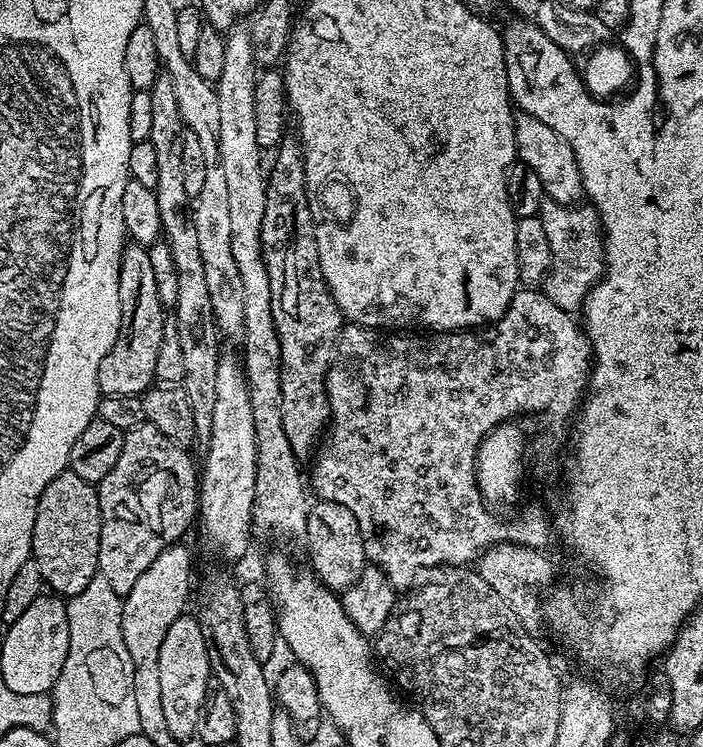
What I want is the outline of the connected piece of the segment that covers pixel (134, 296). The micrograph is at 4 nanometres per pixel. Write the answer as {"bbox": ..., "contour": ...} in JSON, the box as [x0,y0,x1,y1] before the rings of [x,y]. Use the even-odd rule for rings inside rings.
{"bbox":[98,243,166,397],"contour":[[[129,243],[120,256],[120,333],[98,366],[101,397],[140,396],[153,387],[156,378],[154,365],[158,363],[158,346],[162,346],[166,323],[164,315],[166,309],[158,298],[148,248]]]}

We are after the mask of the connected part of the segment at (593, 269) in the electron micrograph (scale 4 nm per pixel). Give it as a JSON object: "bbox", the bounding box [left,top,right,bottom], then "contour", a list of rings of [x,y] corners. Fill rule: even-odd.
{"bbox":[538,198,606,313],"contour":[[[546,198],[538,213],[552,255],[551,269],[542,281],[542,291],[554,306],[570,313],[583,309],[588,291],[600,281],[606,267],[600,213],[591,206],[582,207],[559,204]]]}

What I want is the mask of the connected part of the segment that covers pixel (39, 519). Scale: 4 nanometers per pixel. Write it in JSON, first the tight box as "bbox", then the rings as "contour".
{"bbox":[31,470,100,598],"contour":[[[66,470],[40,495],[34,518],[31,559],[38,562],[45,585],[55,595],[71,598],[82,594],[98,574],[99,553],[100,493],[93,484]]]}

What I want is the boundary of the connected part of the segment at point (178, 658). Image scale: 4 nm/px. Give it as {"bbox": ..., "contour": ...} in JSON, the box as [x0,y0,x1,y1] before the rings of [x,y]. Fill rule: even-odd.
{"bbox":[159,615,213,728],"contour":[[[180,615],[170,626],[170,630],[163,639],[162,648],[159,651],[159,683],[162,685],[163,713],[168,712],[166,720],[188,720],[188,724],[180,724],[180,728],[193,728],[192,720],[198,722],[200,711],[204,708],[204,700],[210,691],[210,681],[213,679],[212,663],[208,661],[208,637],[195,615]]]}

